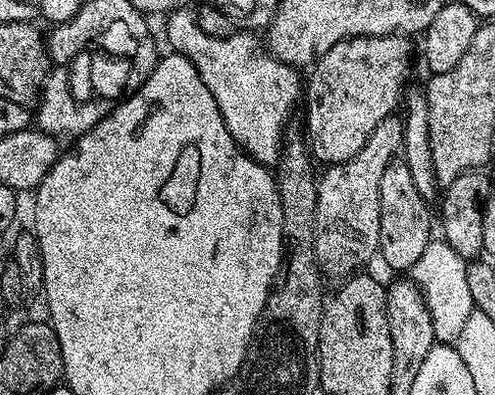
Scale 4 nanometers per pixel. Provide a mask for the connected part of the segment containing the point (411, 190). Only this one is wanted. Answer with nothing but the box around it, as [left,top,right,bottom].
[378,158,433,273]

